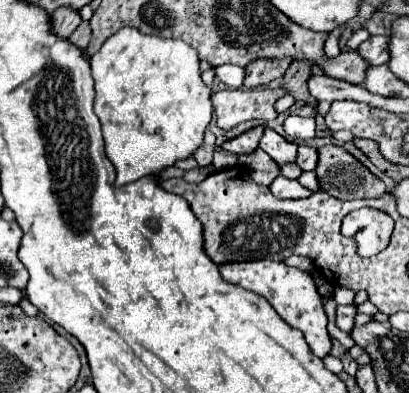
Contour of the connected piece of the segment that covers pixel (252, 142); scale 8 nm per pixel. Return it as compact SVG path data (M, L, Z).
M257 126L257 128L249 130L249 132L241 134L239 138L227 140L227 142L223 144L223 150L231 152L231 154L237 154L237 156L241 156L241 154L251 154L251 152L255 152L255 148L259 146L261 132L263 132L263 130L265 130L263 126Z

